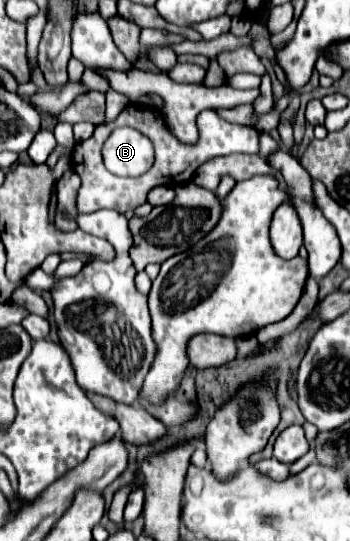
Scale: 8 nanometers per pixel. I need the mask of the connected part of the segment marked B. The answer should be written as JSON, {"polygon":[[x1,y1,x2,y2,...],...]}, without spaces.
{"polygon":[[120,126,104,142,102,158,118,176,140,176,154,164,154,146,136,128]]}

